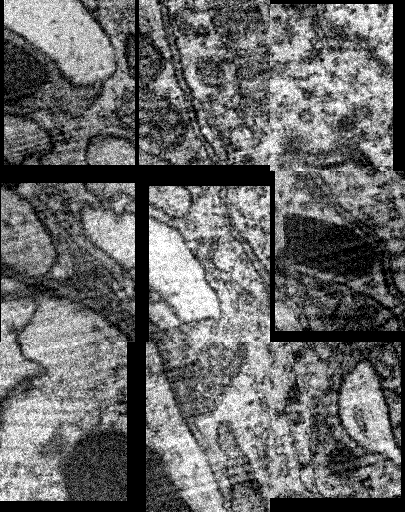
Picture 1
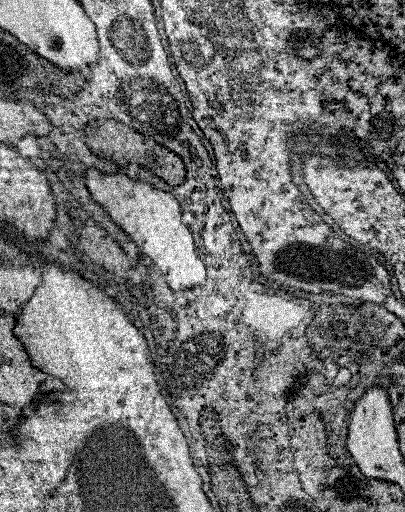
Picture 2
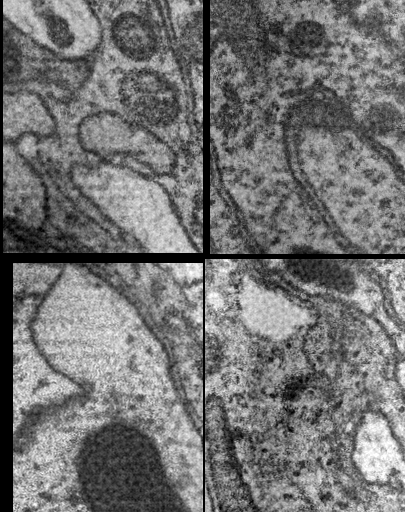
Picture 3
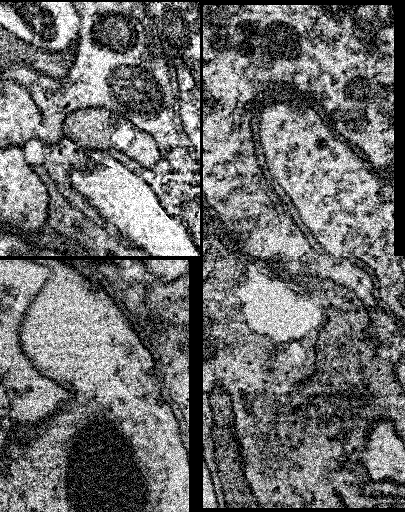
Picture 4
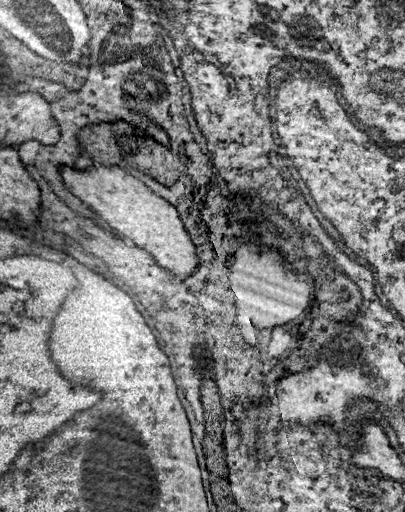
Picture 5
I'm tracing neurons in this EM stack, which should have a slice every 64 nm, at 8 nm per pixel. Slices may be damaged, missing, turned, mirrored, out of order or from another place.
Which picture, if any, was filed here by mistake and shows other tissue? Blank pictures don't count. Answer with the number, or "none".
none

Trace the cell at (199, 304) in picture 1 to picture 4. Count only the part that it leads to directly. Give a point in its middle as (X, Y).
(121, 196)

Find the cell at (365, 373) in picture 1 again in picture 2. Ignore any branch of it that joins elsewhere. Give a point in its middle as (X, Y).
(371, 440)

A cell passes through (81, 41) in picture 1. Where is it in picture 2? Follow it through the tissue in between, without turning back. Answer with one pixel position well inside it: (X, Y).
(34, 10)

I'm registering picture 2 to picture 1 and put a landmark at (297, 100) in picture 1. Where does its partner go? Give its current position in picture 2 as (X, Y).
(317, 112)

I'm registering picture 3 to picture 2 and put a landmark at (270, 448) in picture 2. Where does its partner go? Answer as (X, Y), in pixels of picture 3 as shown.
(272, 449)

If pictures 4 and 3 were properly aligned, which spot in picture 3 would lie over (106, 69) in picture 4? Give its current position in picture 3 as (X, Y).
(121, 70)

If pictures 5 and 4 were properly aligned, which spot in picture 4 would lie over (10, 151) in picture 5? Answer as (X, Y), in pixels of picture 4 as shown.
(16, 146)

